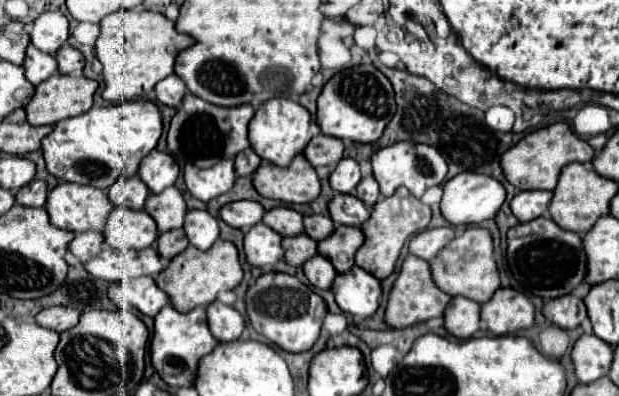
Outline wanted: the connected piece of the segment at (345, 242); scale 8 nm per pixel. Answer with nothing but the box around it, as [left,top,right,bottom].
[318,227,364,273]

